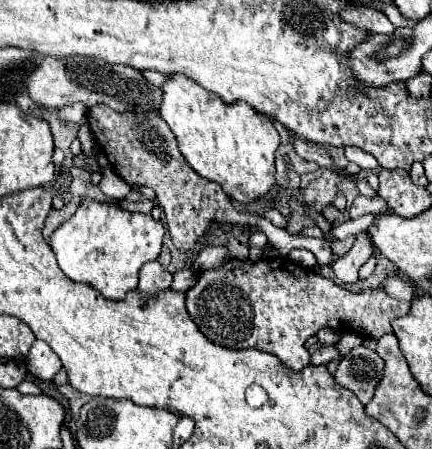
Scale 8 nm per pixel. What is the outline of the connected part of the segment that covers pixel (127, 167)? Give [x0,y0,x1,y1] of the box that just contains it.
[89,105,333,265]

